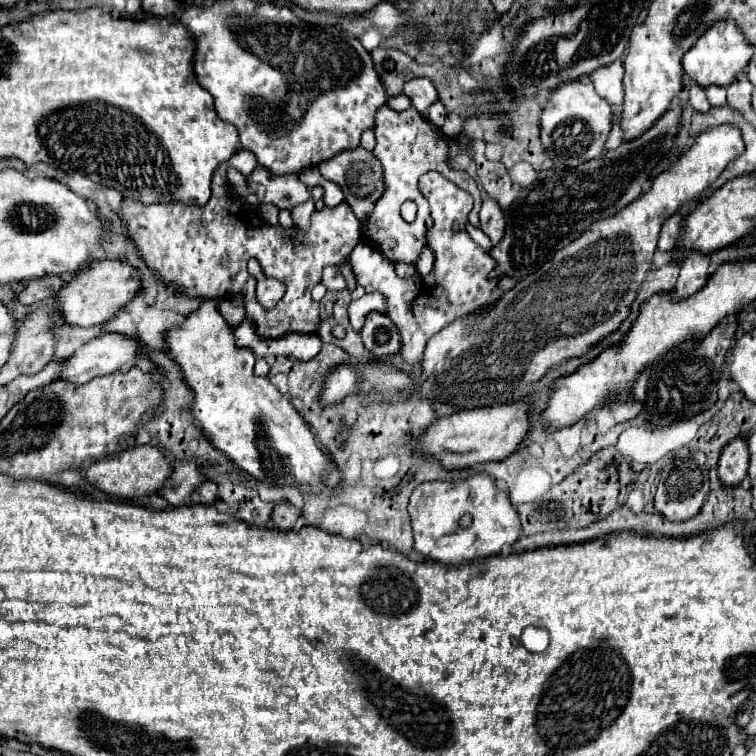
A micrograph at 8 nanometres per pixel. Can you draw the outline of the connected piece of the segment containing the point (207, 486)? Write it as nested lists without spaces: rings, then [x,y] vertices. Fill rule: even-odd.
[[[206,480],[206,482],[192,494],[192,502],[194,502],[194,504],[204,504],[204,506],[216,504],[216,502],[218,502],[218,484],[212,482],[212,480]]]

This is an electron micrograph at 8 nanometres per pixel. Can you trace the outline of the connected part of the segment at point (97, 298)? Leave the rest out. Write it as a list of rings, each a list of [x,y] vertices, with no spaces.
[[[98,260],[94,262],[84,274],[74,276],[56,296],[60,312],[66,318],[66,324],[76,326],[102,326],[108,320],[112,320],[118,312],[124,310],[124,306],[140,294],[142,280],[138,276],[130,276],[130,272],[136,272],[134,266],[120,262],[120,260]]]

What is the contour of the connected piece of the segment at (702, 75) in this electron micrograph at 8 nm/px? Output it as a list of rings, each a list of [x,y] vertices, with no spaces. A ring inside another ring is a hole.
[[[722,22],[720,26],[712,26],[686,54],[682,60],[684,72],[702,88],[708,86],[720,86],[728,88],[740,72],[748,66],[752,58],[752,46],[750,42],[740,34],[740,30],[734,26],[734,22]]]

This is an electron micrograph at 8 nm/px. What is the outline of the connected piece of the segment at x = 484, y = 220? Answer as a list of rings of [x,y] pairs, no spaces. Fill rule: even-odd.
[[[484,198],[482,202],[482,210],[480,210],[480,230],[492,240],[492,244],[496,246],[502,236],[504,236],[504,214],[498,206],[498,202],[494,202],[492,198]]]

